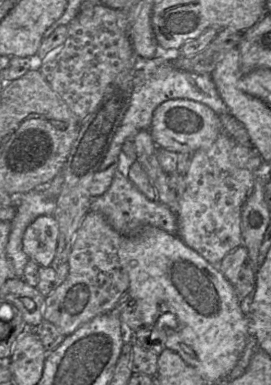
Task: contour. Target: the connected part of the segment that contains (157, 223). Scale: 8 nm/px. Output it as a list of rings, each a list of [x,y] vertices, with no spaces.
[[[119,169],[115,173],[109,189],[104,194],[92,198],[90,210],[101,213],[111,227],[124,237],[133,237],[149,226],[177,235],[176,213],[172,212],[167,205],[149,200],[143,195],[127,178],[125,169]]]

